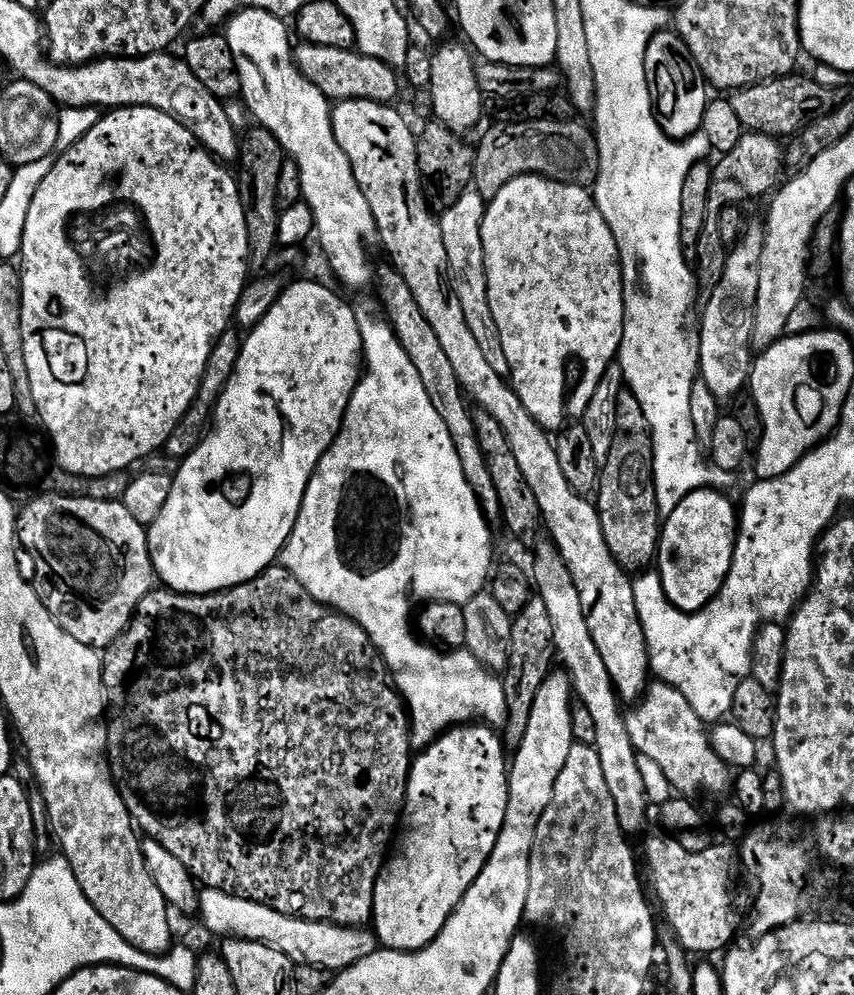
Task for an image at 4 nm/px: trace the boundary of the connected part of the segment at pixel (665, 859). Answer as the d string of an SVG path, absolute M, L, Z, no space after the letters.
M656 830L656 833L649 838L644 844L644 856L642 852L642 864L648 867L648 876L646 872L646 884L650 889L651 895L656 895L655 903L661 904L664 907L664 916L668 920L668 924L672 927L671 935L674 937L677 944L689 954L695 954L695 952L720 952L723 953L725 949L733 943L732 939L736 936L736 931L740 928L740 920L736 917L736 908L732 905L732 860L734 864L734 848L731 843L720 842L715 846L707 848L705 852L691 852L690 850L682 850L682 846L678 846L678 842L673 836L665 834L663 831Z

